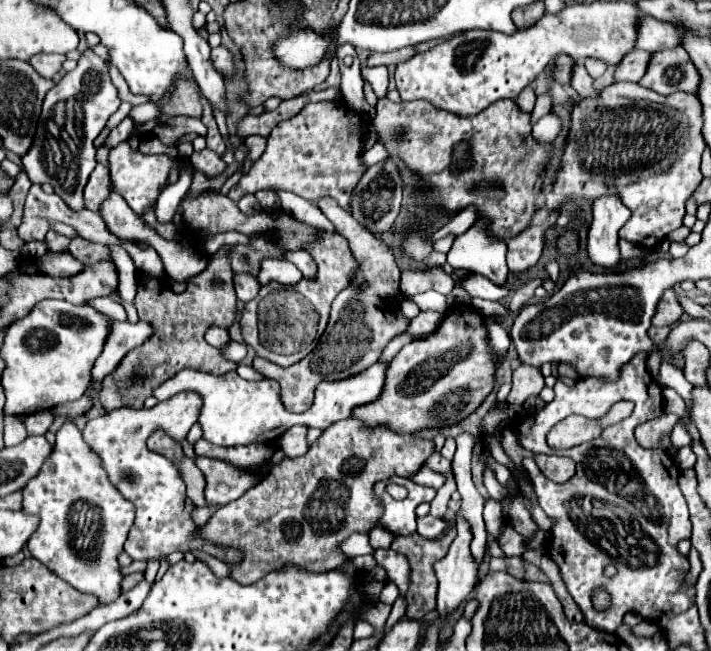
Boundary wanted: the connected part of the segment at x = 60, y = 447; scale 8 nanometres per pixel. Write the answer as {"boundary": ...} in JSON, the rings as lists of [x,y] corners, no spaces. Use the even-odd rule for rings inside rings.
{"boundary":[[[65,423],[41,471],[23,489],[23,511],[39,515],[39,529],[29,539],[29,551],[47,569],[71,583],[77,591],[95,595],[99,605],[121,595],[121,567],[117,557],[135,519],[133,505],[109,483],[99,457],[87,447],[81,431]]]}

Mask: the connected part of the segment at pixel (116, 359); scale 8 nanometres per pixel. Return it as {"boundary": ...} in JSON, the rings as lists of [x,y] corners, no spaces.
{"boundary":[[[113,321],[111,335],[105,343],[105,349],[99,355],[97,363],[93,365],[91,381],[101,385],[101,379],[105,379],[105,375],[117,369],[117,363],[121,363],[121,359],[129,353],[129,349],[143,345],[145,339],[149,339],[151,335],[153,335],[153,327],[145,321],[139,321],[139,323]]]}

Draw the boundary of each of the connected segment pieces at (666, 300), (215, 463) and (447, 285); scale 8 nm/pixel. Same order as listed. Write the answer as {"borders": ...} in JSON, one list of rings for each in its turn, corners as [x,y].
{"borders":[[[[669,289],[663,293],[659,305],[657,305],[657,313],[653,317],[653,325],[657,327],[665,327],[665,325],[673,325],[681,319],[683,315],[683,307],[679,303],[679,295],[675,289]]],[[[195,455],[195,465],[205,475],[205,499],[209,499],[209,503],[227,505],[247,493],[255,483],[261,483],[261,479],[253,479],[253,475],[241,475],[237,467],[229,467],[229,463],[221,463],[213,457]]],[[[427,267],[427,269],[403,271],[399,287],[405,295],[415,295],[415,293],[421,293],[427,289],[435,289],[443,295],[449,295],[455,287],[455,281],[441,267]]]]}

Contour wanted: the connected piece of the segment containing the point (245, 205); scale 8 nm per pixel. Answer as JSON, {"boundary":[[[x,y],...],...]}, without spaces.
{"boundary":[[[243,195],[241,199],[239,199],[239,203],[237,203],[237,207],[241,209],[241,211],[245,211],[245,213],[255,213],[255,211],[261,211],[261,205],[259,205],[259,201],[253,197],[253,195]]]}

